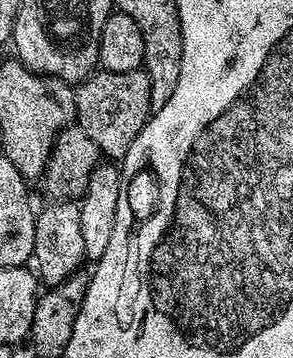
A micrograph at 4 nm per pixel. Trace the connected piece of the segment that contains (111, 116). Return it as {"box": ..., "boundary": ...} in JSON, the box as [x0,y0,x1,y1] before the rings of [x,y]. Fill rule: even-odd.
{"box":[75,70,152,158],"boundary":[[[99,70],[75,88],[77,127],[93,138],[100,153],[107,158],[121,158],[133,146],[133,138],[152,115],[151,87],[146,71],[109,72]],[[115,156],[115,157],[111,157]]]}

